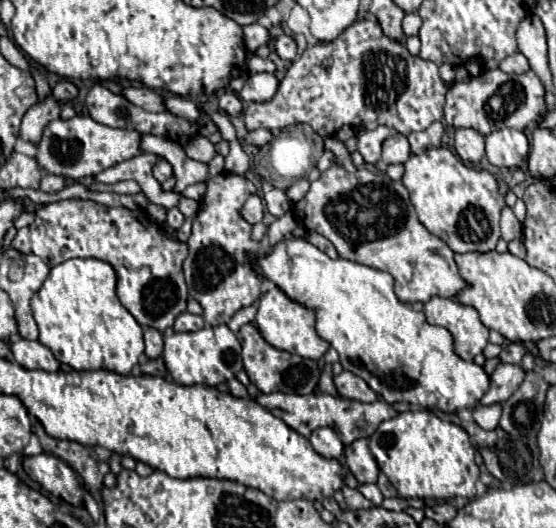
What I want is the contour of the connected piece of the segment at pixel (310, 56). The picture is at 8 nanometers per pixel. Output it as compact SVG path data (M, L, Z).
M360 20L330 44L306 48L286 70L272 100L248 104L246 130L310 124L314 132L326 138L344 124L356 130L374 130L384 124L408 136L442 120L446 92L448 84L440 78L434 62L412 56L402 42L390 40L376 20Z

